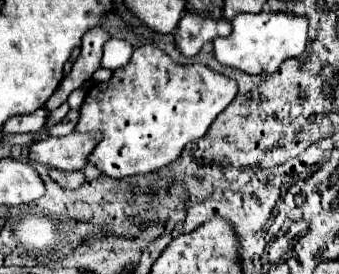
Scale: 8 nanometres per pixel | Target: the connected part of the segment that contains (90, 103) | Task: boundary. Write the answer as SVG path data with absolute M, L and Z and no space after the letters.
M141 45L133 51L129 65L113 71L113 77L105 83L95 83L81 105L81 119L77 123L77 131L99 131L103 133L101 143L89 155L89 163L97 165L103 175L121 179L139 173L157 171L179 157L183 147L189 141L203 137L215 117L233 101L237 95L235 79L221 75L209 69L203 63L179 65L165 51L155 45Z

